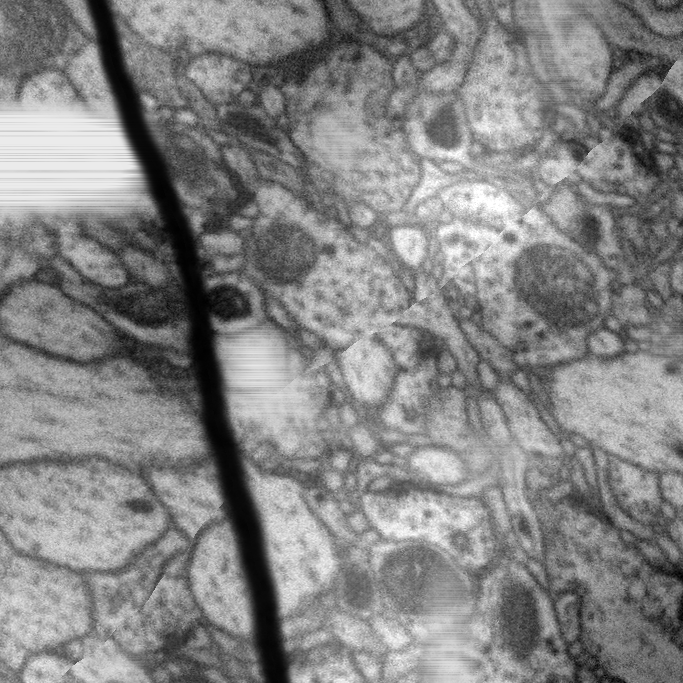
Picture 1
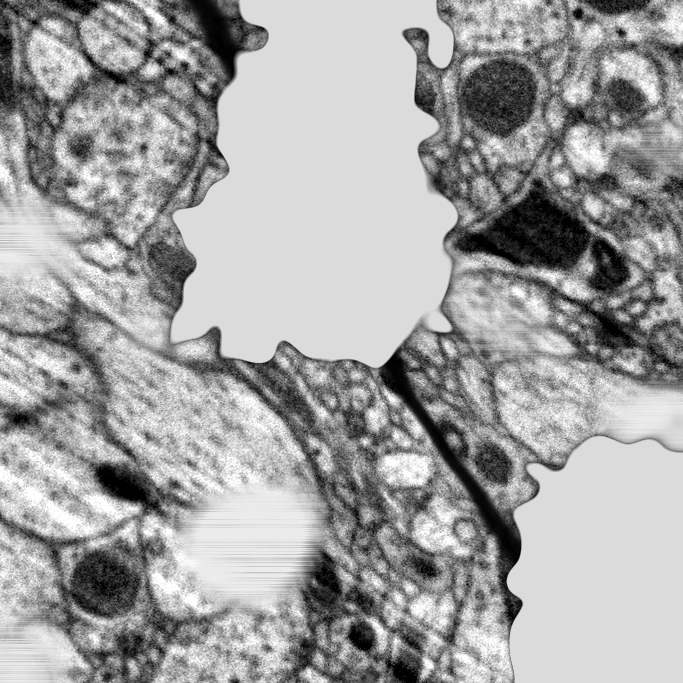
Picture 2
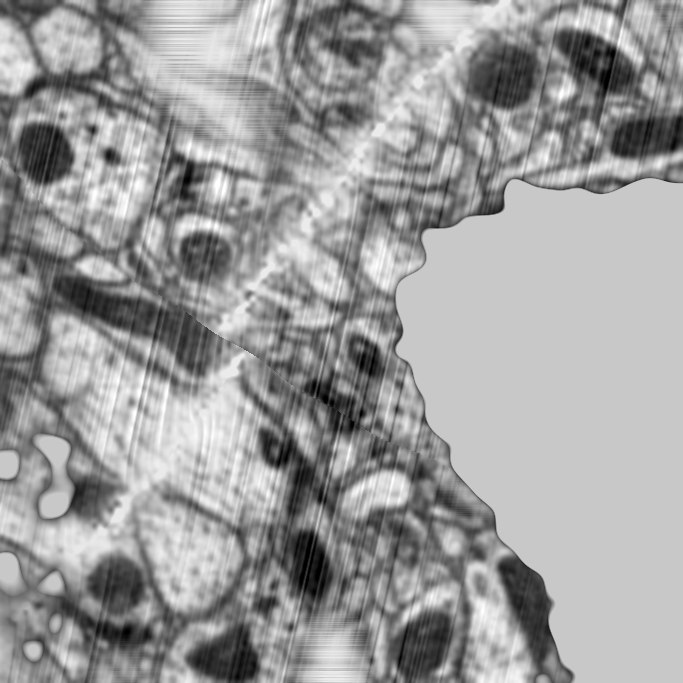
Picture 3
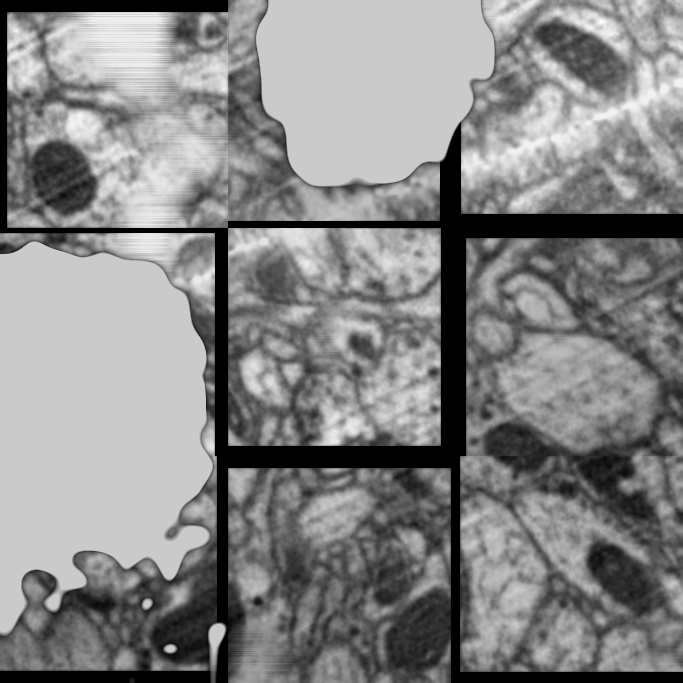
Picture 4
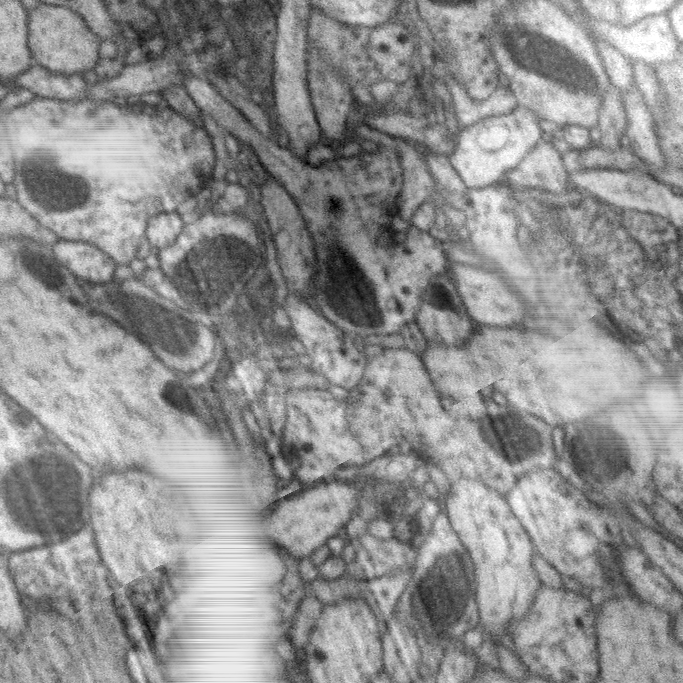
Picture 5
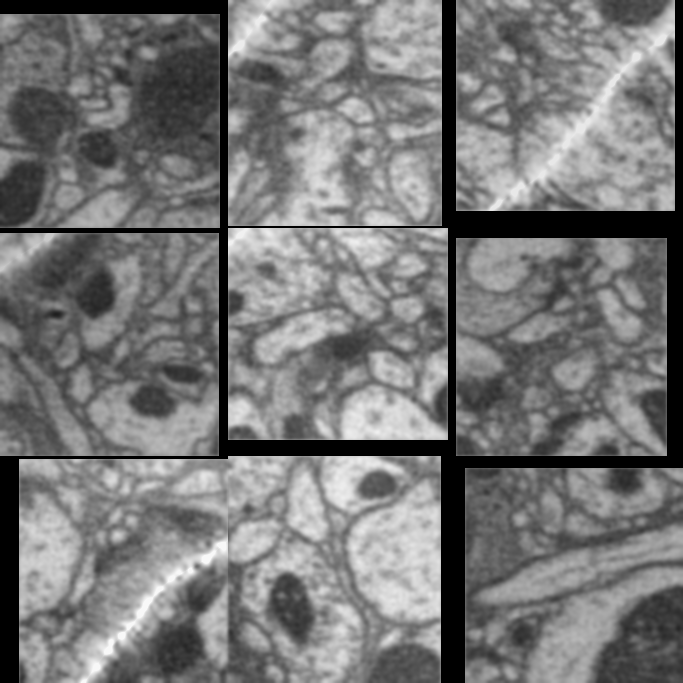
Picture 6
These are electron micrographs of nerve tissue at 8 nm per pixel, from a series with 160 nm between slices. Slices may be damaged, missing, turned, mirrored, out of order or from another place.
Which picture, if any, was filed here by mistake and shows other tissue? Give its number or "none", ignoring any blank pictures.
6

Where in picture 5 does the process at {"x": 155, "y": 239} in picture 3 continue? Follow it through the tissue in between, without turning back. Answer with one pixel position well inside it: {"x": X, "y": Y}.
{"x": 163, "y": 229}

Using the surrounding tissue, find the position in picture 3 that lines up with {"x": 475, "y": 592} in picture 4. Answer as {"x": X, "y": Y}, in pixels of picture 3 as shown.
{"x": 480, "y": 610}

